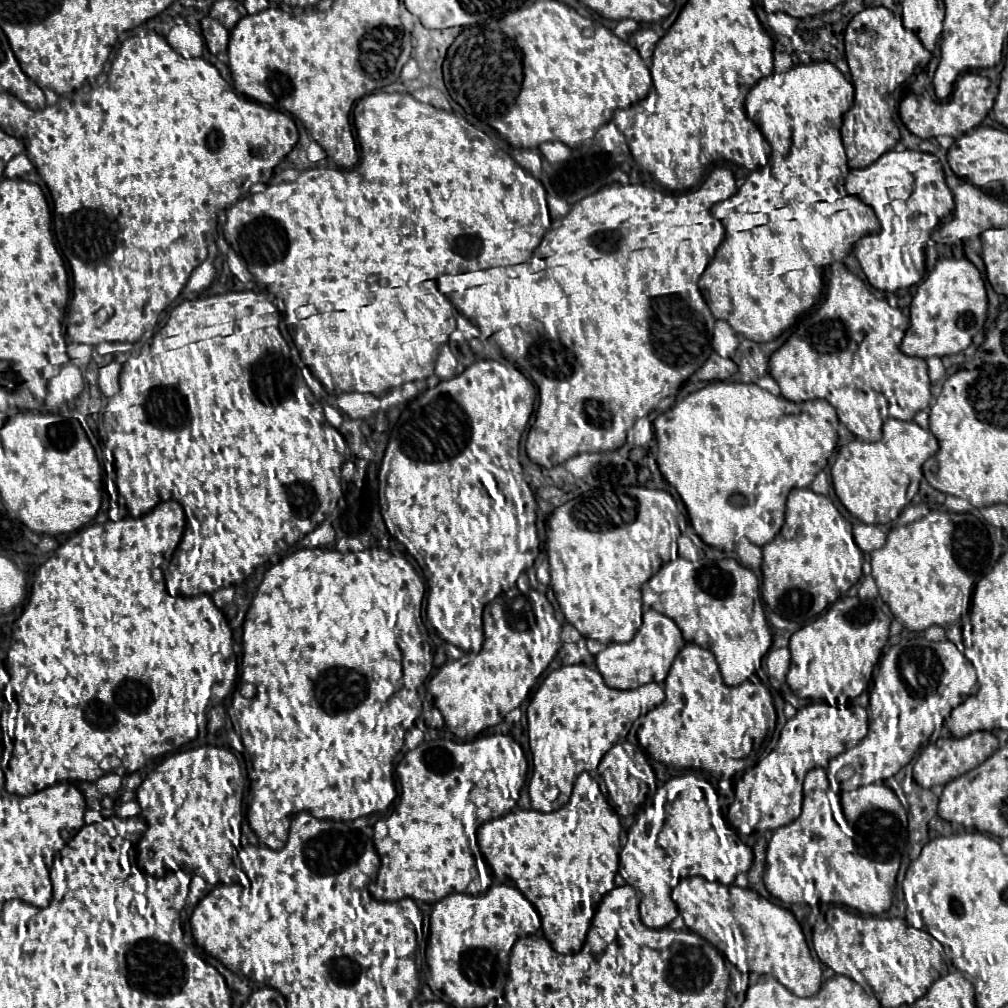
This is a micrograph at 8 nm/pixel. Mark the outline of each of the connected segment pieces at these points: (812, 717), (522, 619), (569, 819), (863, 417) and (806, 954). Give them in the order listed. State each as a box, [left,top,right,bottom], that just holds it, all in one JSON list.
[[728,702,868,835],[427,590,561,740],[477,772,621,954],[769,262,933,442],[673,876,821,996]]

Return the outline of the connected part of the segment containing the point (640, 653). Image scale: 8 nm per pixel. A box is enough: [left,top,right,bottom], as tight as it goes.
[595,610,685,690]

